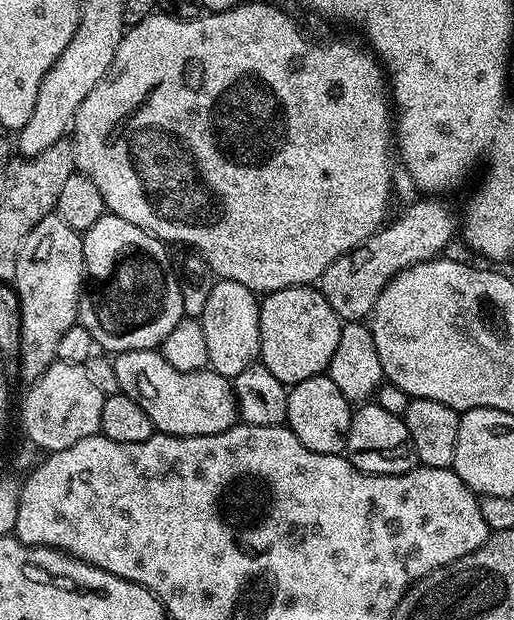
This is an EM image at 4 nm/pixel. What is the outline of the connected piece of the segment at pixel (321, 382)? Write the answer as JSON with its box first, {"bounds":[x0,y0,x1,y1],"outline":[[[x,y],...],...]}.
{"bounds":[286,374,352,455],"outline":[[[328,374],[308,377],[308,381],[293,384],[286,392],[286,400],[288,401],[286,423],[290,431],[296,433],[300,445],[312,449],[312,453],[341,455],[345,452],[352,403],[340,393]]]}

